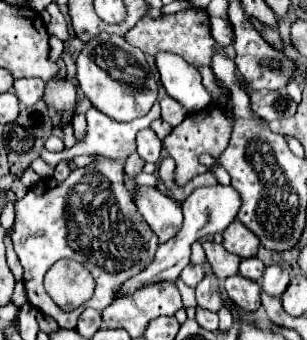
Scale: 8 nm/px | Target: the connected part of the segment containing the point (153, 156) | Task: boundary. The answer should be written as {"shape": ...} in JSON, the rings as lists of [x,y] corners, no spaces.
{"shape":[[[145,128],[137,134],[137,154],[145,162],[159,162],[161,156],[161,140],[151,128]]]}

